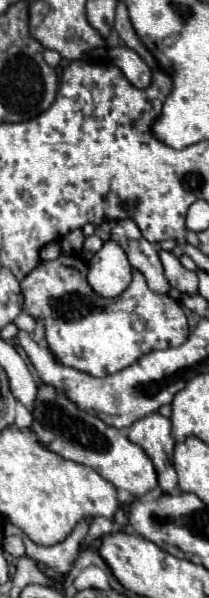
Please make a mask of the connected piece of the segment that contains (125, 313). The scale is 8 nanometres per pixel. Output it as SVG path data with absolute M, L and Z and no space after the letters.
M61 253L53 261L41 261L25 279L21 279L23 311L35 321L43 321L45 341L65 367L73 367L93 377L105 377L129 367L153 349L169 349L185 343L189 325L181 305L169 295L153 293L137 269L133 271L129 287L115 301L101 301L87 283L87 273L75 267L79 263L81 257Z

